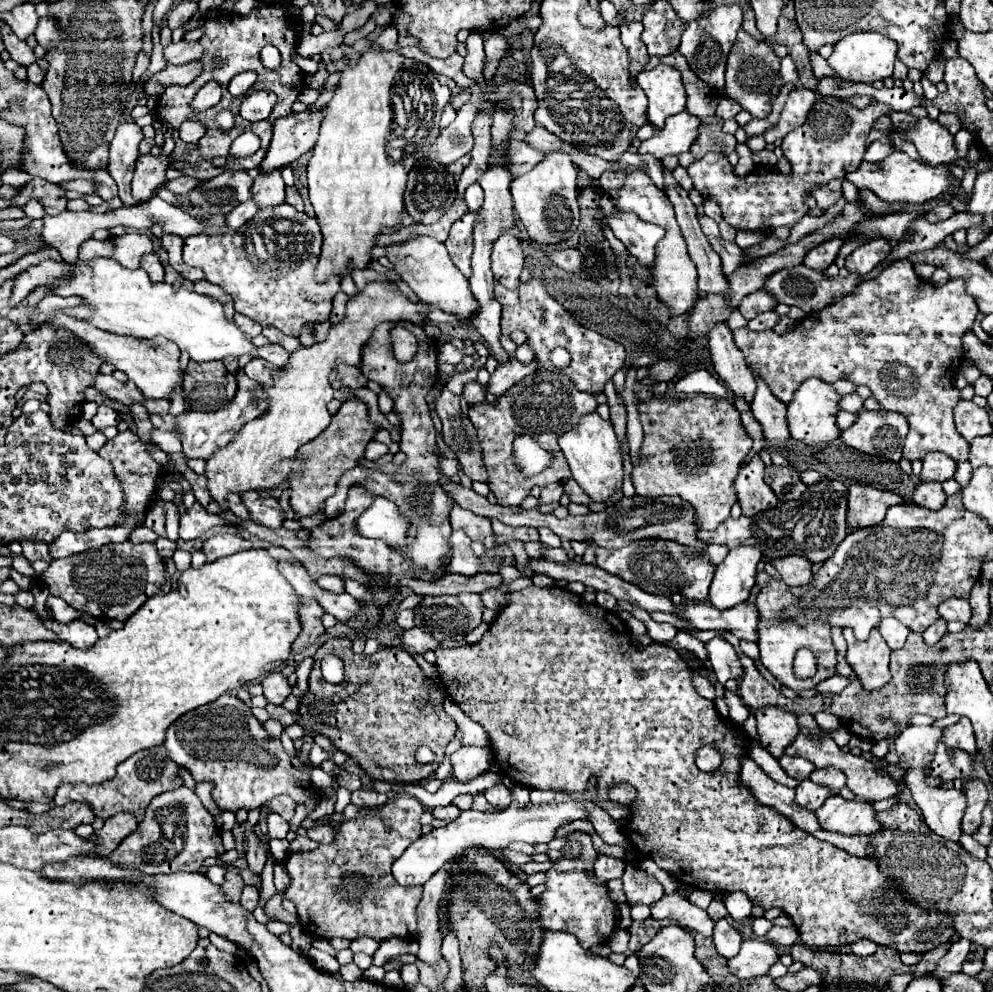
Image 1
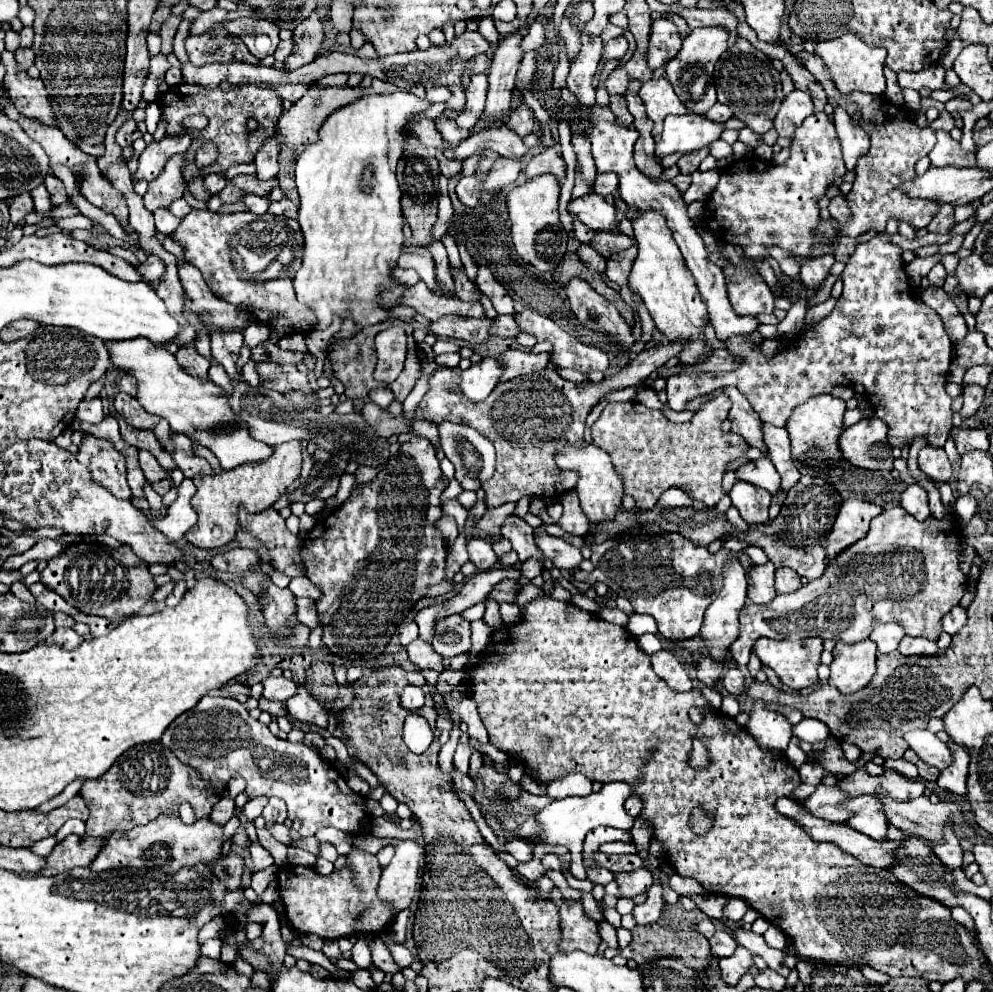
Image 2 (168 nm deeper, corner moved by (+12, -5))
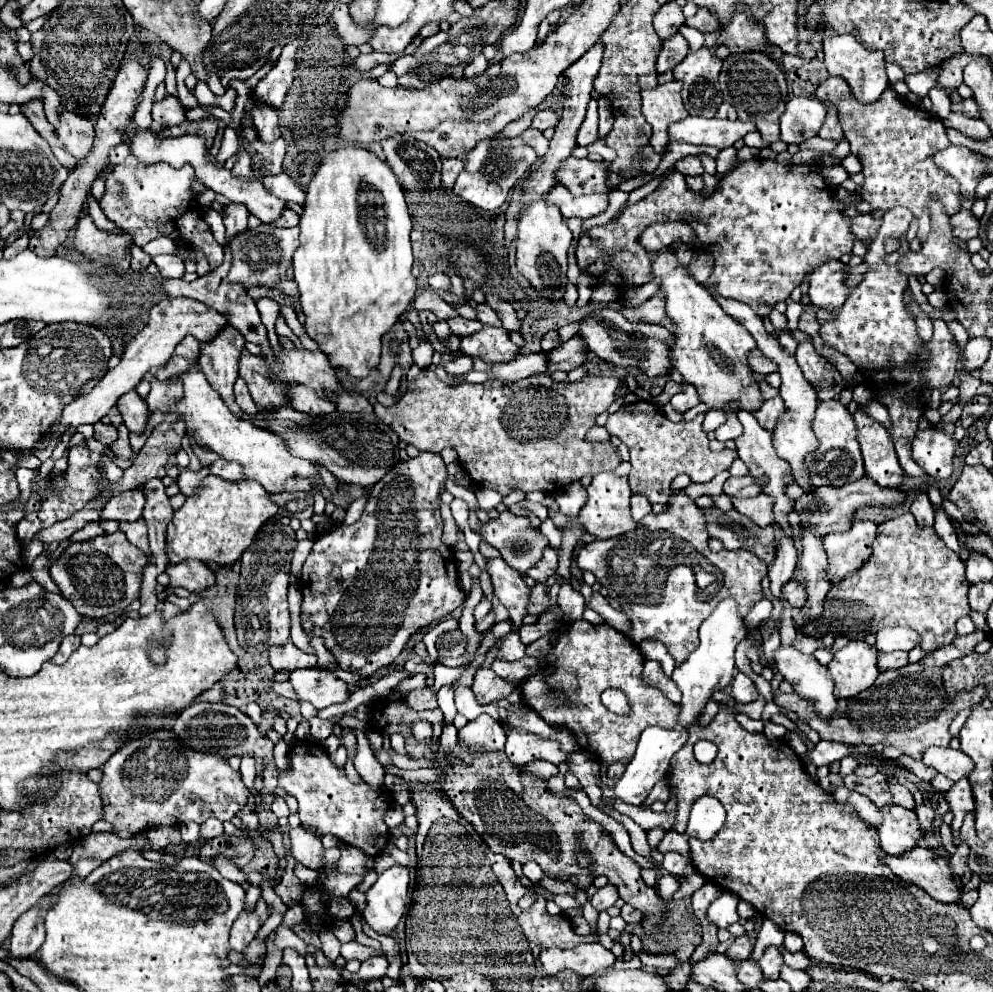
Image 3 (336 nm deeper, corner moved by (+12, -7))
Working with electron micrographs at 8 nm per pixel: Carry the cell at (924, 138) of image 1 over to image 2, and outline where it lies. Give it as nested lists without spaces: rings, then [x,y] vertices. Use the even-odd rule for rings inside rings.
[[[937,131],[937,143],[929,153],[929,159],[931,167],[977,167],[975,151],[965,151],[961,143],[951,139],[951,135],[945,131]]]

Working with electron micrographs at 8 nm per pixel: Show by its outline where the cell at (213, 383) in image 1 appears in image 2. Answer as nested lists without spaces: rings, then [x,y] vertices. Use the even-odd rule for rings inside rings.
[[[193,343],[189,345],[183,345],[179,347],[179,351],[175,353],[179,365],[189,373],[189,375],[195,375],[195,377],[205,377],[207,375],[207,369],[209,369],[209,359],[201,357],[195,349]]]

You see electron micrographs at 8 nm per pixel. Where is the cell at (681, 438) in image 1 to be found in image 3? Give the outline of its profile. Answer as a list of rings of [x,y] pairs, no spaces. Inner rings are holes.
[[[651,401],[627,403],[619,411],[611,413],[605,429],[629,447],[633,469],[627,479],[631,491],[645,495],[649,503],[665,503],[669,499],[669,485],[677,475],[685,473],[691,477],[693,483],[707,483],[717,473],[729,469],[733,459],[737,459],[737,453],[731,449],[723,449],[719,453],[711,451],[707,433],[701,429],[701,423],[701,415],[697,415],[693,421],[673,423]]]

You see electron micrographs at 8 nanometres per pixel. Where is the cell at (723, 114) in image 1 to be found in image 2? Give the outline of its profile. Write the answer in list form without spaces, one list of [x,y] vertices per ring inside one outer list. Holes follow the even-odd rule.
[[[717,103],[707,111],[707,117],[711,117],[713,121],[719,121],[719,123],[725,123],[725,121],[729,121],[733,117],[733,113],[731,113],[731,109],[727,105]]]

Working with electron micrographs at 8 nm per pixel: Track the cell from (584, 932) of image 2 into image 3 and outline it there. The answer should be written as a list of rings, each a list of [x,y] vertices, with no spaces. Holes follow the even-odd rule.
[[[599,941],[581,943],[573,949],[550,947],[543,949],[539,955],[543,963],[543,973],[559,973],[563,969],[571,969],[577,975],[591,975],[601,967],[611,967],[615,963],[615,955],[607,951]]]

